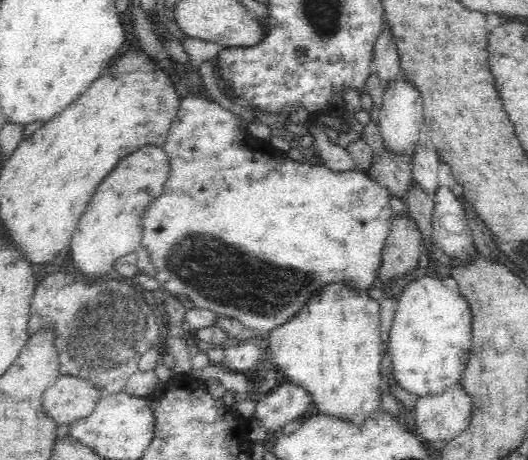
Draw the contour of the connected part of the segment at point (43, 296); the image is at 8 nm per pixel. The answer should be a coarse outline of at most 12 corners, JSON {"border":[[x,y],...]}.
{"border":[[55,269],[28,335],[55,328],[60,374],[124,391],[166,327],[155,291]]}

